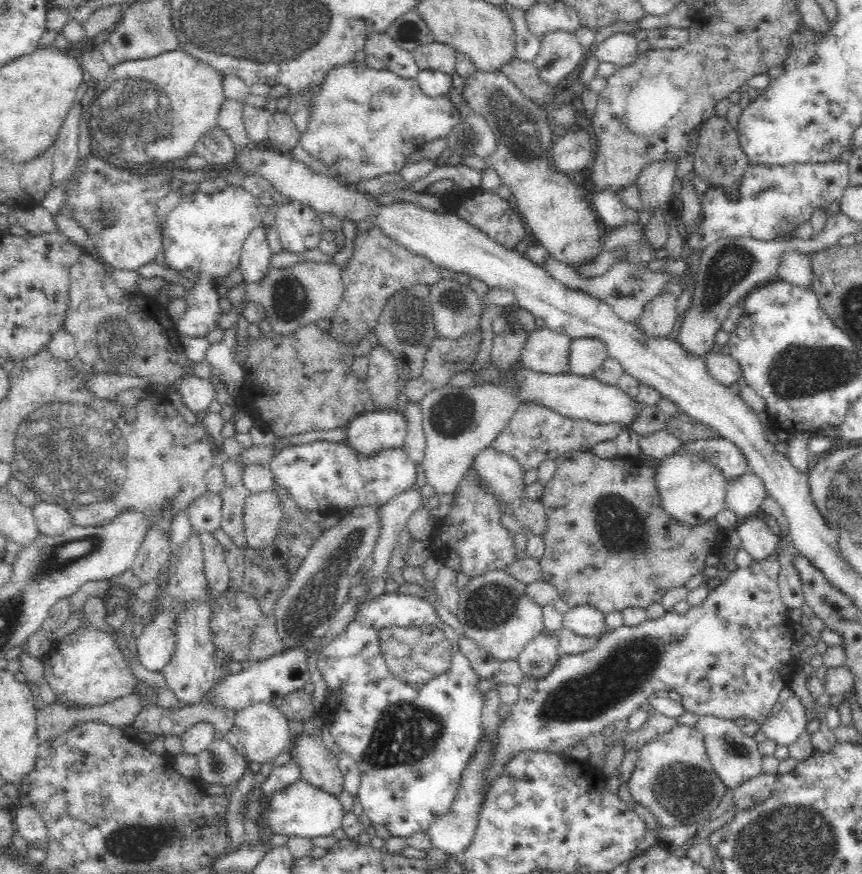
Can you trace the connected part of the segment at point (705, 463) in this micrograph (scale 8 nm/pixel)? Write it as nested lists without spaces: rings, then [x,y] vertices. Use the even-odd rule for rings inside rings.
[[[678,449],[670,456],[659,460],[656,469],[656,484],[662,507],[674,519],[694,526],[714,517],[726,507],[725,494],[728,479],[722,469],[712,461],[690,449]]]

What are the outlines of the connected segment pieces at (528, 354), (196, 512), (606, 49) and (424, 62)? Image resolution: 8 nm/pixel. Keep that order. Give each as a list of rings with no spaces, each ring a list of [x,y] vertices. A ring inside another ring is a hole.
[[[546,326],[532,331],[520,358],[525,368],[542,374],[572,374],[570,346],[573,338]]]
[[[207,491],[199,496],[186,510],[191,522],[191,532],[199,536],[202,532],[214,532],[221,528],[221,498]]]
[[[618,32],[606,38],[595,50],[595,55],[600,62],[612,62],[626,66],[634,62],[637,54],[636,37],[634,34]]]
[[[434,41],[432,44],[417,46],[411,52],[419,69],[442,71],[450,78],[457,72],[456,54],[458,52],[450,45]]]

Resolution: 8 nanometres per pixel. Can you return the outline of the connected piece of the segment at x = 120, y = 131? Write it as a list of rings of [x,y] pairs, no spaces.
[[[180,48],[173,51],[161,52],[158,56],[140,60],[126,60],[126,62],[116,64],[116,66],[110,68],[110,72],[106,75],[102,85],[93,95],[94,102],[86,118],[89,128],[90,145],[94,153],[97,153],[97,157],[100,157],[101,160],[109,162],[110,165],[118,168],[133,169],[135,171],[160,168],[164,162],[173,162],[174,160],[188,157],[193,153],[194,146],[198,143],[198,140],[218,127],[222,102],[225,100],[223,84],[224,75],[221,72],[208,66],[205,62],[194,58],[189,52],[183,51]]]

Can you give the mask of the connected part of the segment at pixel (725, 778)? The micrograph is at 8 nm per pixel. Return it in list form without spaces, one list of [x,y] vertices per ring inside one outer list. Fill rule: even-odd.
[[[699,716],[695,728],[703,735],[705,749],[714,769],[726,788],[735,789],[740,784],[750,780],[753,776],[763,772],[761,758],[756,740],[753,736],[746,736],[733,720],[721,719],[715,716]]]

